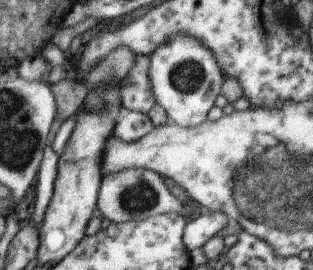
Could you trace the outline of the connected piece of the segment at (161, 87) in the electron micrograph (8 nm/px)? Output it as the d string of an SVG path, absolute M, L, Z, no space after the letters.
M178 33L149 56L148 73L152 91L156 103L164 108L168 120L182 127L195 127L205 122L207 112L213 108L215 98L221 92L224 77L212 50L203 41Z

